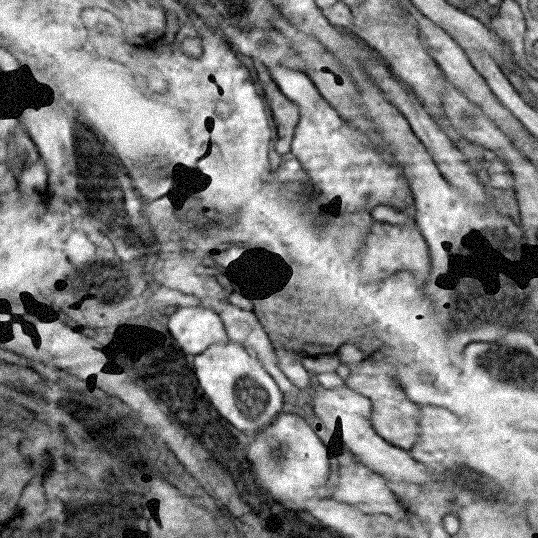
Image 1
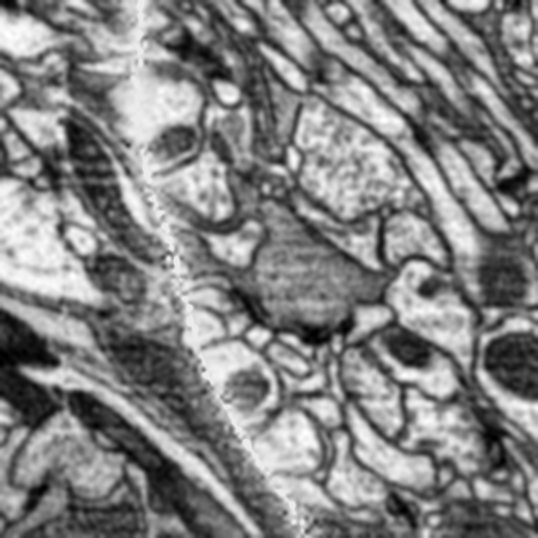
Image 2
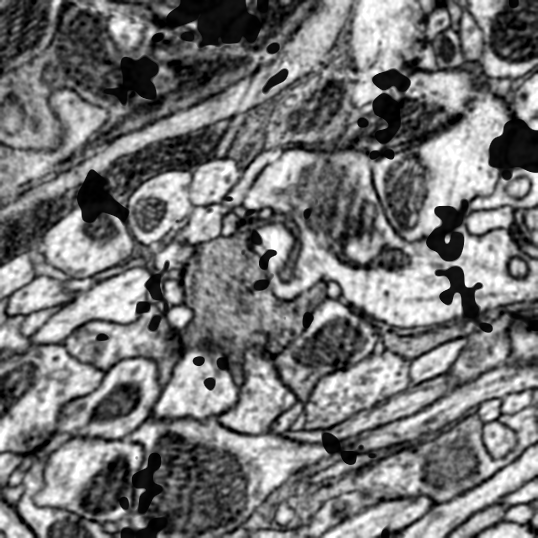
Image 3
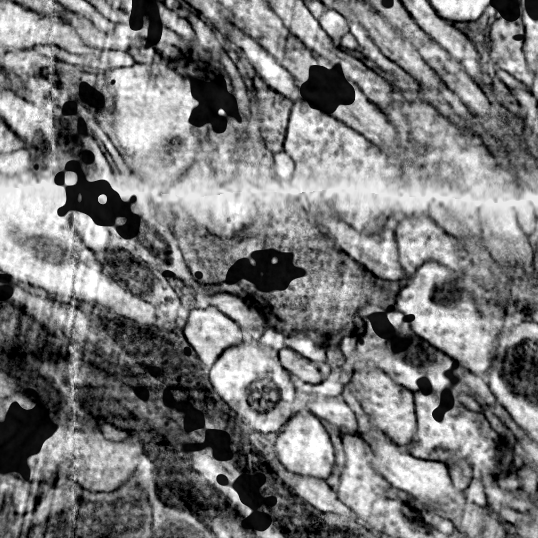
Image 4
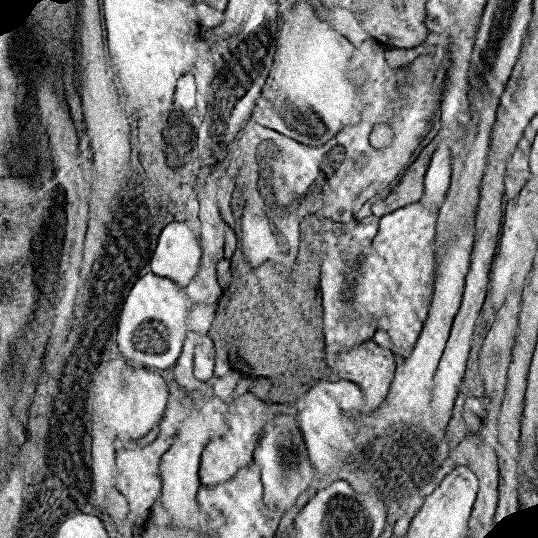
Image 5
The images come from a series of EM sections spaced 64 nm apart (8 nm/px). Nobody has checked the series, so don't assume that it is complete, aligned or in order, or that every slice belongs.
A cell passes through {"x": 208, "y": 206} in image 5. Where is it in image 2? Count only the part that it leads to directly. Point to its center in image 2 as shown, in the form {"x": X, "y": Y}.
{"x": 209, "y": 296}

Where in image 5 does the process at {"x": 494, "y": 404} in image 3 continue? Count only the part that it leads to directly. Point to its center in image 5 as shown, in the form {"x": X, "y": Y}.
{"x": 512, "y": 186}

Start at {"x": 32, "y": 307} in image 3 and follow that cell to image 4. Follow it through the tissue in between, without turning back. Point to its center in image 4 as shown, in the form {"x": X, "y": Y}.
{"x": 362, "y": 488}

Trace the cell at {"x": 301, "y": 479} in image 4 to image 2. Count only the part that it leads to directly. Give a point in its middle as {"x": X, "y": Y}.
{"x": 303, "y": 489}

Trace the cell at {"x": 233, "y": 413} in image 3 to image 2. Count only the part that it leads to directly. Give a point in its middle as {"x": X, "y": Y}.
{"x": 405, "y": 236}

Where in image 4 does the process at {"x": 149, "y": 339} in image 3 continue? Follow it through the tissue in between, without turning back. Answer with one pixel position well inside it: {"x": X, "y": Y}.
{"x": 392, "y": 409}

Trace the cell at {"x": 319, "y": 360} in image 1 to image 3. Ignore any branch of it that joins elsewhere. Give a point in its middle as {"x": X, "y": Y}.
{"x": 173, "y": 291}

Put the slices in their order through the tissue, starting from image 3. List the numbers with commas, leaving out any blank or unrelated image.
3, 1, 5, 2, 4

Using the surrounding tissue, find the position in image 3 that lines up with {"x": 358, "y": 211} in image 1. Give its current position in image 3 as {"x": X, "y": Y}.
{"x": 305, "y": 392}

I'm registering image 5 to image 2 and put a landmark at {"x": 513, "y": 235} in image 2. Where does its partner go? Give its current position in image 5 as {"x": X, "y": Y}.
{"x": 438, "y": 446}

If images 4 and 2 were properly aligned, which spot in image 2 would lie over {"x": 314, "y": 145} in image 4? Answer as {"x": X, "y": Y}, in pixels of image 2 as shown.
{"x": 323, "y": 137}

